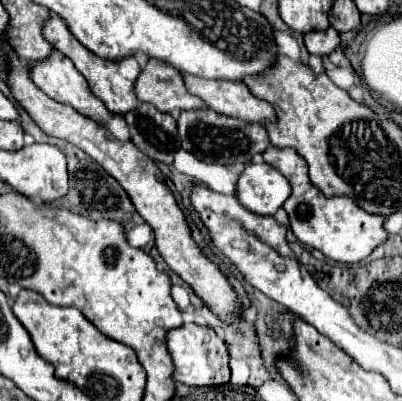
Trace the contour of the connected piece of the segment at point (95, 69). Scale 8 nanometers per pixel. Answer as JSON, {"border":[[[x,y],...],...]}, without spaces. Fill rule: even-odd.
{"border":[[[52,17],[52,19],[46,21],[46,25],[44,25],[44,37],[48,39],[50,45],[54,45],[58,51],[66,53],[66,57],[72,59],[74,67],[88,81],[90,91],[106,105],[106,109],[110,113],[126,115],[130,109],[136,109],[140,105],[140,101],[138,101],[138,97],[134,93],[134,85],[136,85],[138,75],[140,75],[140,65],[138,65],[138,61],[134,57],[126,57],[120,63],[106,61],[102,57],[94,57],[94,53],[90,53],[84,45],[78,45],[78,41],[74,41],[74,35],[70,33],[70,29],[66,29],[66,23],[62,21],[62,17]]]}

